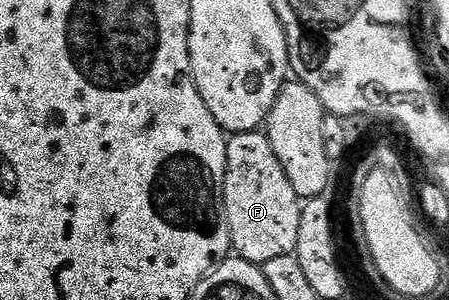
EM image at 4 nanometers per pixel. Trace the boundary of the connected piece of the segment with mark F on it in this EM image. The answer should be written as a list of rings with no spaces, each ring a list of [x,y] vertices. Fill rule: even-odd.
[[[249,130],[243,134],[229,135],[226,144],[226,175],[222,185],[222,209],[226,223],[230,229],[230,245],[233,253],[253,266],[265,264],[275,256],[288,256],[298,249],[300,240],[300,216],[303,199],[298,197],[296,188],[292,188],[292,180],[288,180],[288,172],[276,160],[276,152],[272,152],[272,144],[265,133]]]

